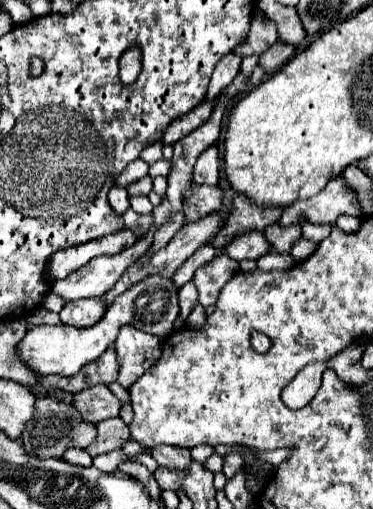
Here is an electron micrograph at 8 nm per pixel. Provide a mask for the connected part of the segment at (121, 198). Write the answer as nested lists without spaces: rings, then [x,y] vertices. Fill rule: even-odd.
[[[112,187],[112,189],[110,189],[110,195],[108,195],[108,201],[110,201],[110,207],[112,207],[118,215],[122,215],[122,213],[130,207],[130,203],[128,203],[128,193],[126,193],[124,187]]]

